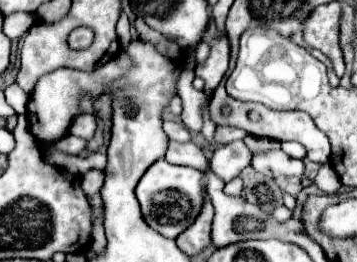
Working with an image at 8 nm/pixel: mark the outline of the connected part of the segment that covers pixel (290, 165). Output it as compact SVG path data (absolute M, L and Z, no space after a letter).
M266 151L260 155L254 155L251 159L251 166L262 173L264 177L290 177L290 175L302 175L304 173L304 163L300 159L288 157L284 151Z

